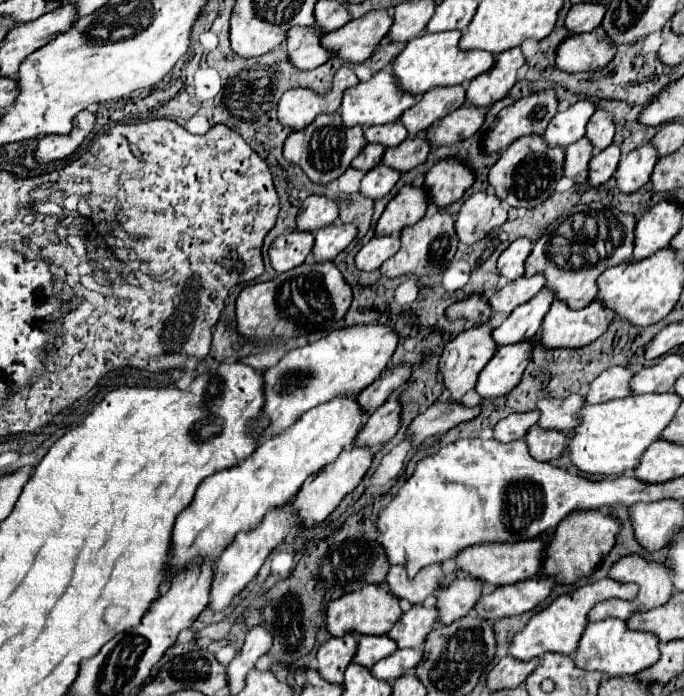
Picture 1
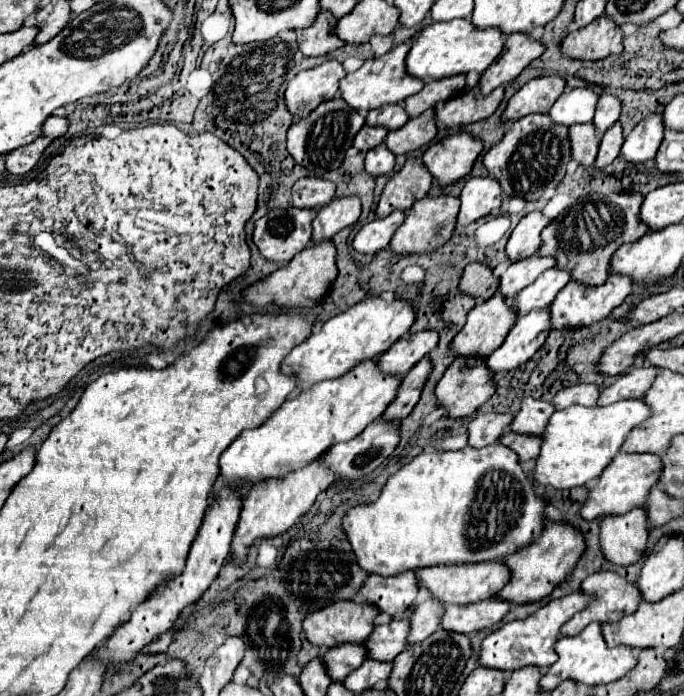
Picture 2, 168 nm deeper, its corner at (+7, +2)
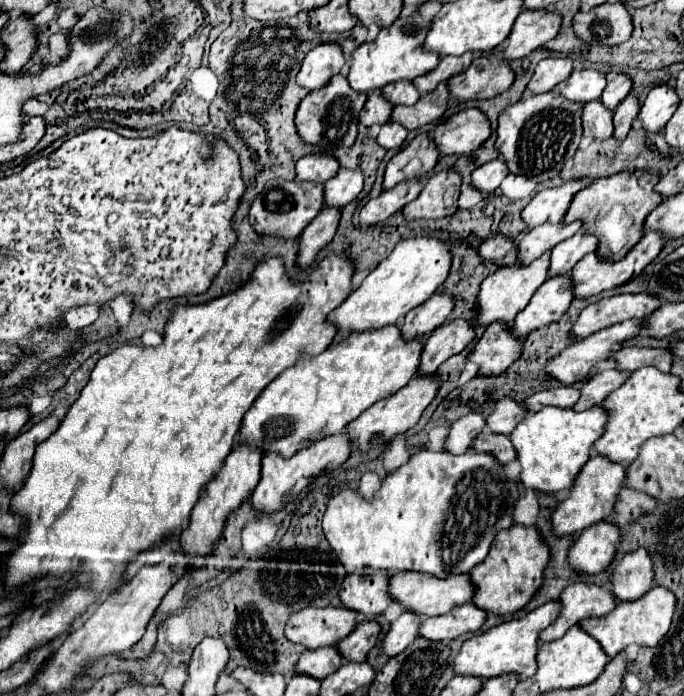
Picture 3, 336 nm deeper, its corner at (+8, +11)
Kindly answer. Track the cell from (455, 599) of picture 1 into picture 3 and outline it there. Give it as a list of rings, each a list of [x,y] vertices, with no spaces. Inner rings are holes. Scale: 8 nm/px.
[[[404,612],[398,620],[394,620],[380,644],[382,654],[386,658],[400,654],[418,636],[418,628],[420,628],[422,620],[424,620],[422,616],[416,616],[412,612]]]

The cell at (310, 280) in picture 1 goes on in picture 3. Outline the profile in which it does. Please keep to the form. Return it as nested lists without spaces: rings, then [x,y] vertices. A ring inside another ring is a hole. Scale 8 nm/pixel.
[[[324,206],[320,214],[308,224],[308,228],[304,228],[304,232],[300,234],[298,266],[310,266],[312,262],[316,262],[318,250],[322,250],[334,238],[340,214],[342,210]]]

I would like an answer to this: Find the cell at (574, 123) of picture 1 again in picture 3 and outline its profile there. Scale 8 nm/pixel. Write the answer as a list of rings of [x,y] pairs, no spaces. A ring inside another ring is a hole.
[[[596,68],[574,70],[564,82],[560,82],[554,90],[574,102],[590,102],[602,96],[606,88],[606,74]]]

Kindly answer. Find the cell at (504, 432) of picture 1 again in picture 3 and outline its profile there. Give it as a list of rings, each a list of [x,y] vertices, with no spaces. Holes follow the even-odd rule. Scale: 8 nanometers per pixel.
[[[468,414],[468,416],[458,418],[450,426],[450,432],[444,442],[444,450],[452,454],[466,454],[472,446],[472,440],[482,432],[484,426],[486,422],[480,414]]]

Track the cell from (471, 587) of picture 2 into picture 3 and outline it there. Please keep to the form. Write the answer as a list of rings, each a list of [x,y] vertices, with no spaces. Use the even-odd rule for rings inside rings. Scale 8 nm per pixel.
[[[392,572],[392,576],[388,576],[388,594],[392,600],[402,604],[408,612],[420,616],[442,616],[448,614],[452,608],[472,600],[472,582],[468,574],[448,576],[446,580],[438,580],[434,576],[420,572],[396,572],[396,574]]]

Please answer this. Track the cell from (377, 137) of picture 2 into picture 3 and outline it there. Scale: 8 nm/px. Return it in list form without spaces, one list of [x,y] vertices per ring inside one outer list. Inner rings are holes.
[[[376,90],[376,92],[368,94],[368,100],[360,112],[360,124],[364,124],[364,126],[386,124],[390,120],[392,108],[394,106],[388,104],[388,100],[384,100],[382,90]]]

